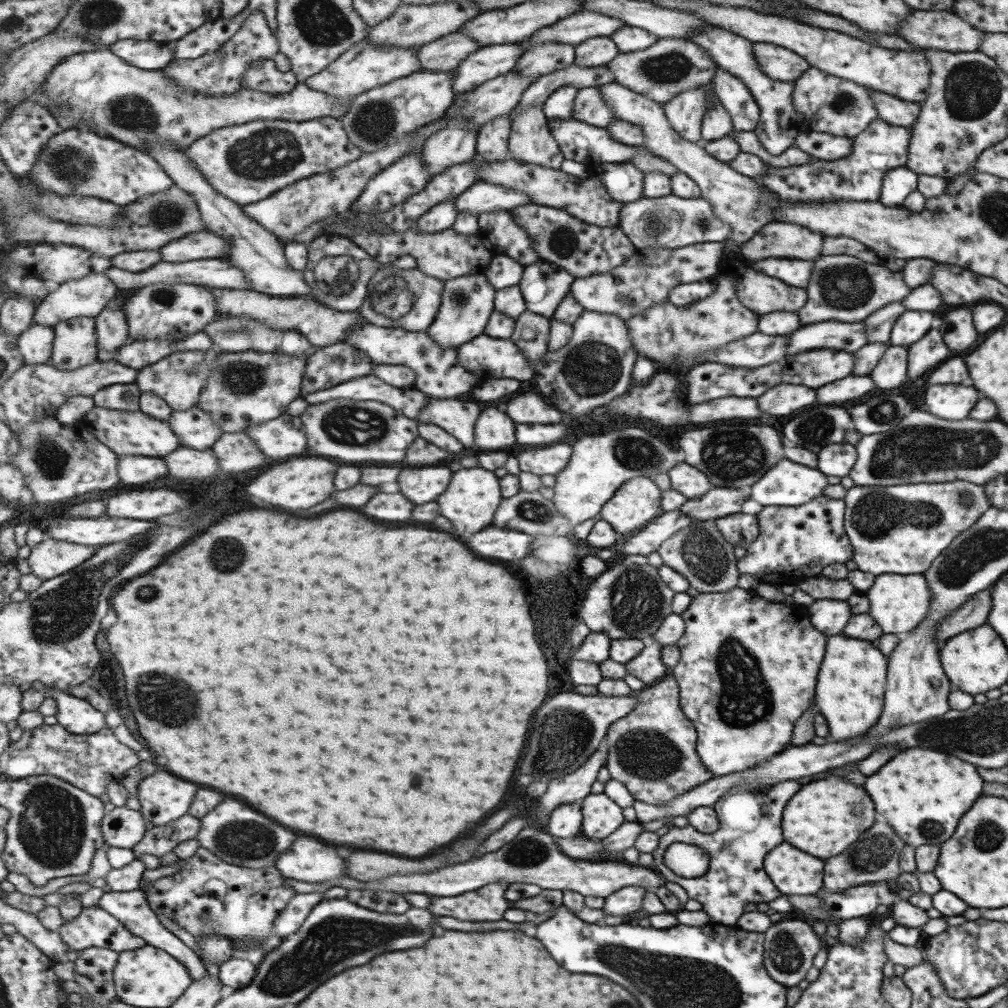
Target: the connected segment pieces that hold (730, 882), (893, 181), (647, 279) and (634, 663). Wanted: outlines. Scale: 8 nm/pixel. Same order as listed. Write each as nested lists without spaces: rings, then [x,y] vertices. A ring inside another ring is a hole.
[[[782,780],[761,788],[730,788],[717,804],[713,805],[719,824],[711,834],[702,834],[695,827],[673,827],[660,837],[660,845],[652,853],[653,869],[661,873],[669,882],[680,885],[693,900],[701,904],[701,910],[709,916],[712,922],[723,926],[735,925],[741,914],[745,913],[747,904],[771,902],[779,896],[775,886],[769,882],[765,870],[766,854],[781,838],[781,810],[785,802],[799,790],[795,780]],[[675,842],[685,842],[700,846],[708,856],[708,869],[697,878],[685,878],[665,866],[663,856],[667,848]]]
[[[900,166],[885,172],[881,181],[878,201],[883,206],[899,207],[911,192],[916,190],[917,175]]]
[[[701,242],[679,249],[638,247],[636,253],[621,267],[607,274],[577,278],[572,295],[585,311],[616,314],[628,321],[650,306],[669,301],[672,290],[680,284],[715,280],[723,262],[724,242]]]
[[[653,637],[652,642],[641,651],[641,654],[626,664],[628,672],[649,686],[663,680],[671,674],[671,669],[662,659],[662,648],[662,644]]]

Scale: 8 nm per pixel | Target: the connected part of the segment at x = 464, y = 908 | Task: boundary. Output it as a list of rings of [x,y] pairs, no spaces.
[[[501,881],[463,896],[431,896],[433,904],[429,910],[437,916],[453,916],[459,920],[503,920],[503,912],[509,910],[510,900],[506,897],[509,887],[509,882]]]

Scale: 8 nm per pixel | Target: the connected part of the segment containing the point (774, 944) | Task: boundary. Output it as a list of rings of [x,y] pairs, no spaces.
[[[785,920],[779,924],[769,925],[764,932],[763,964],[765,973],[774,982],[782,986],[795,987],[805,979],[805,974],[812,967],[814,956],[823,946],[822,937],[819,937],[805,922],[799,920]]]

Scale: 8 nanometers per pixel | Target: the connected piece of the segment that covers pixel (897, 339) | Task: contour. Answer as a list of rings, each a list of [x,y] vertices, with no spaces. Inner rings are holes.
[[[907,310],[893,323],[890,330],[888,344],[893,346],[904,346],[918,340],[931,328],[933,314],[931,312],[917,312]]]

